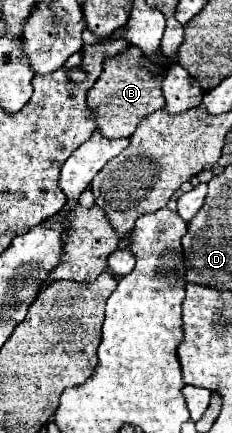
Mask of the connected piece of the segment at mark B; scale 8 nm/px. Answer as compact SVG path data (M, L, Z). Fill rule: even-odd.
M129 46L125 52L113 58L107 58L101 76L87 92L87 108L93 114L97 130L105 138L129 138L145 116L163 108L165 100L161 96L161 82L165 74L167 66L149 62L135 46Z

